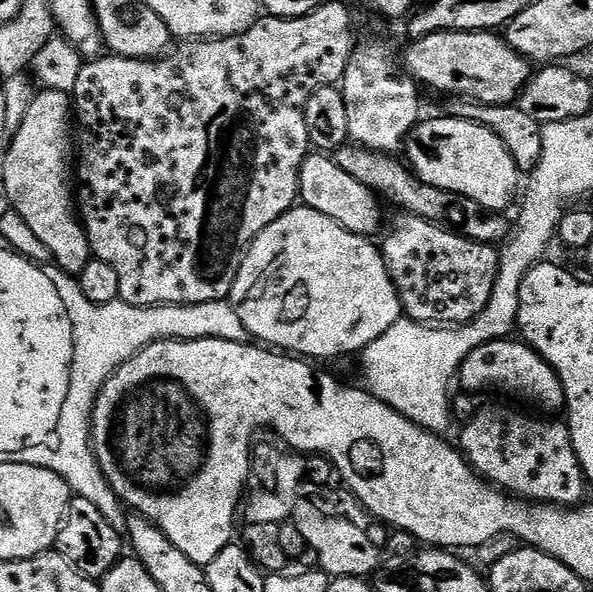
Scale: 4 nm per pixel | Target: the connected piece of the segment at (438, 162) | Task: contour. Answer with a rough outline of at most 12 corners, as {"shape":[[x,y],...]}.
{"shape":[[426,117],[403,150],[421,181],[508,211],[513,153],[466,118]]}

